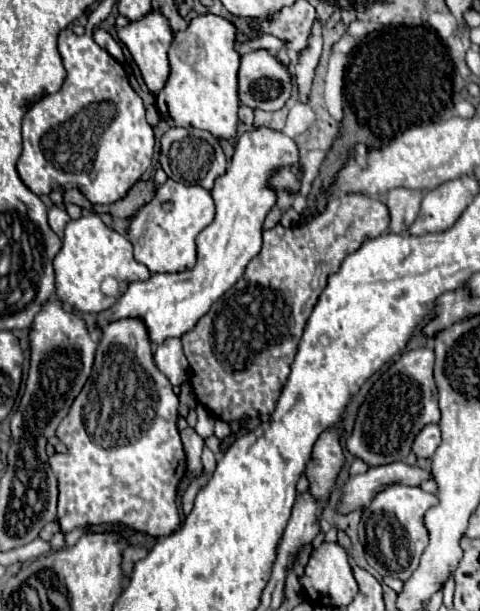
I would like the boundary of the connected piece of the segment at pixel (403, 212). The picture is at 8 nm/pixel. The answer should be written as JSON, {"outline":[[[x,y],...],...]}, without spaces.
{"outline":[[[395,189],[387,195],[387,207],[391,213],[391,231],[407,233],[407,227],[415,221],[419,213],[419,203],[423,199],[423,191],[403,191]]]}

